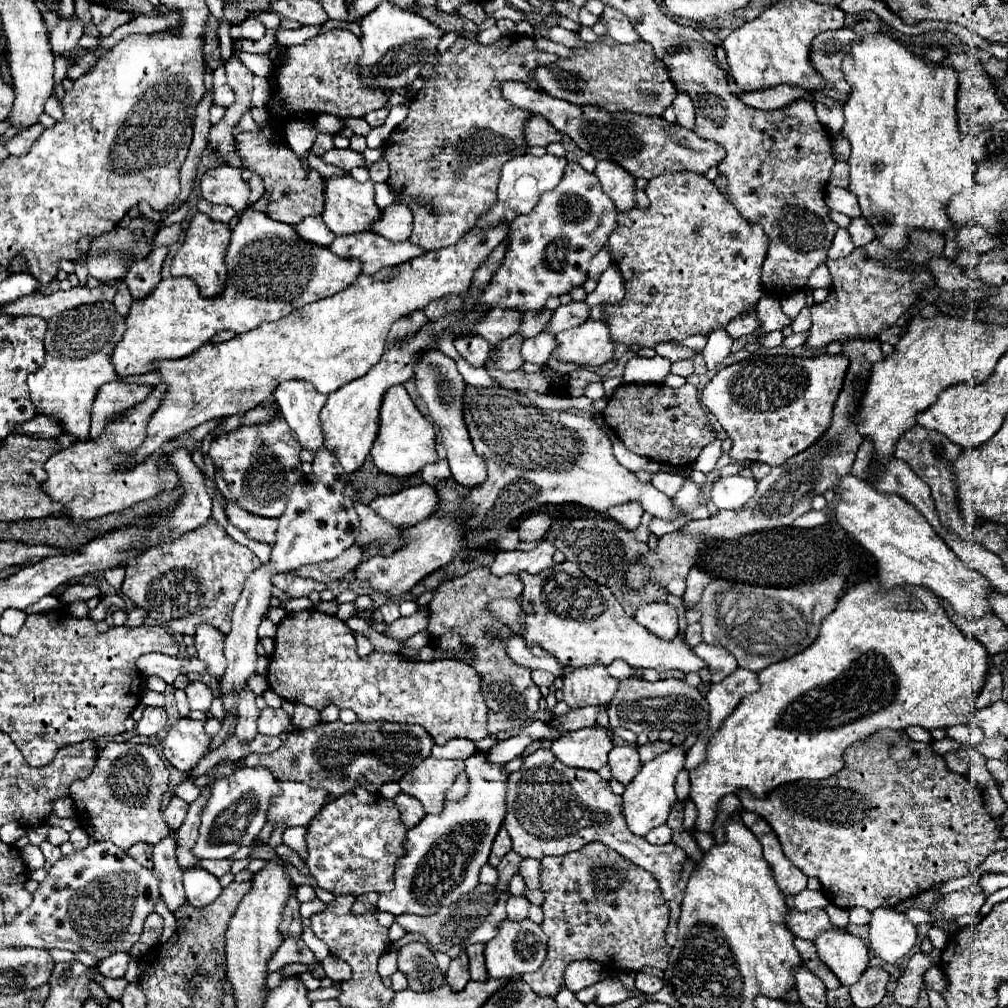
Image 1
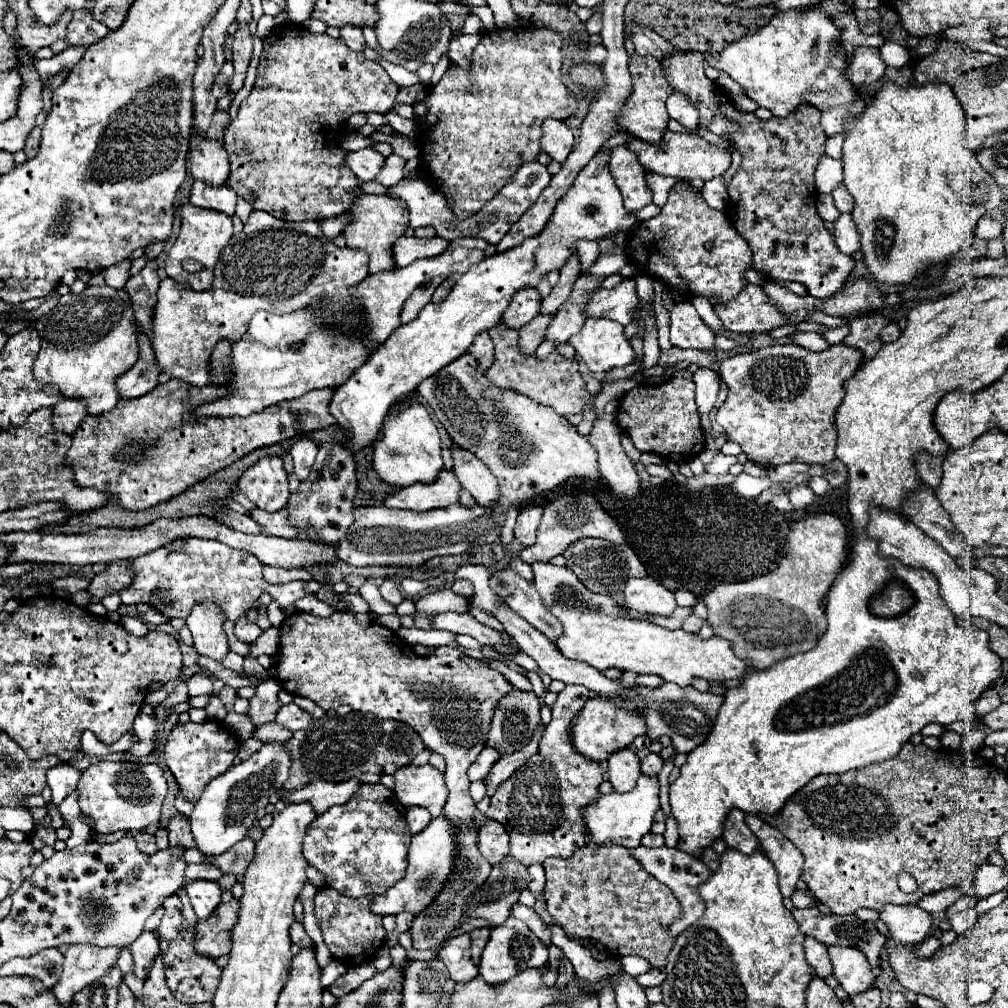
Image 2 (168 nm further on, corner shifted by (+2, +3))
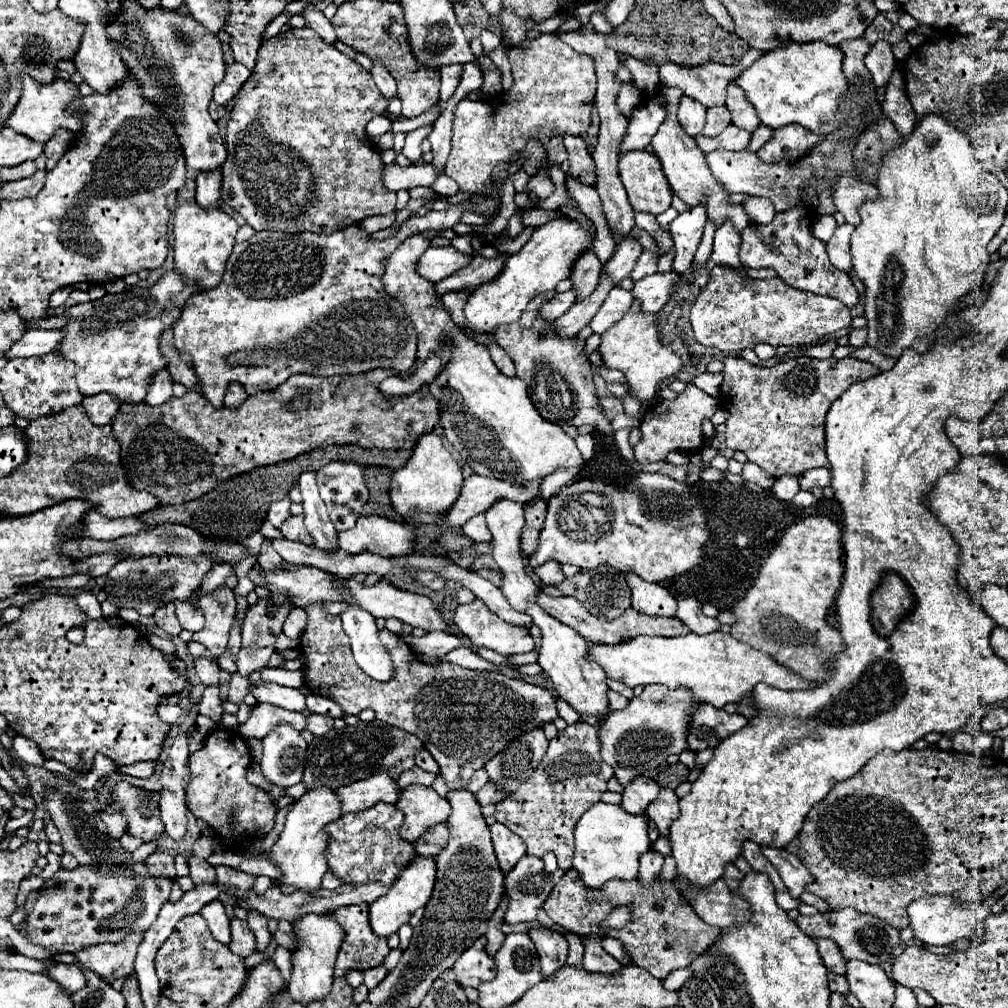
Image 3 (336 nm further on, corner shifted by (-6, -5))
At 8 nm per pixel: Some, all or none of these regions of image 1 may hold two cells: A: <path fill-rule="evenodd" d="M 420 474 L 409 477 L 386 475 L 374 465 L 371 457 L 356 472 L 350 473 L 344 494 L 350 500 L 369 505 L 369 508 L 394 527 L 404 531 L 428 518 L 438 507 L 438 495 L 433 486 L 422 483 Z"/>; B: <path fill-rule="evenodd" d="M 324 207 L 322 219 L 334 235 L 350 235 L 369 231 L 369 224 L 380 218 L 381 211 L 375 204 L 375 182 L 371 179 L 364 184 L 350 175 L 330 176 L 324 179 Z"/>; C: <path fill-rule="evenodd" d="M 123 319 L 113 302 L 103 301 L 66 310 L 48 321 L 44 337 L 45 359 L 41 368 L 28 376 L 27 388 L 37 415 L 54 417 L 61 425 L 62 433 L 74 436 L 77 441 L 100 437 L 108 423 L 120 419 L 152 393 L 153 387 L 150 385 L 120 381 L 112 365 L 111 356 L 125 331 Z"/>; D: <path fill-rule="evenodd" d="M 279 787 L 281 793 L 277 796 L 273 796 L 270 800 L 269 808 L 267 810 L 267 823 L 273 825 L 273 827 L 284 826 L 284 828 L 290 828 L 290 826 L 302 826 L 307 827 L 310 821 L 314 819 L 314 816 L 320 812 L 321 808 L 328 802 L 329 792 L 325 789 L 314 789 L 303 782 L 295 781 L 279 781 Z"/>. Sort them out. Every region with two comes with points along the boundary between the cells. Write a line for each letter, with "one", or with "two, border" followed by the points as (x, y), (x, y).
A: two, border (420, 484), (407, 485), (398, 491), (378, 495), (369, 505)
B: one
C: two, border (118, 379), (107, 381), (95, 394), (90, 415), (89, 438)
D: one

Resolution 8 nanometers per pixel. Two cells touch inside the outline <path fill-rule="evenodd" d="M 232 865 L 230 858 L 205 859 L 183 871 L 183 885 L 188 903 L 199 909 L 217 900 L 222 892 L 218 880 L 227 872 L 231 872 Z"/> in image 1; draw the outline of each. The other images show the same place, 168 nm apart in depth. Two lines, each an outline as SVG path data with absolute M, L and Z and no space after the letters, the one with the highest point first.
M230 858L226 859L205 859L199 860L197 862L199 867L204 868L205 871L210 872L210 874L214 874L216 878L221 878L227 872L231 872L233 861Z
M199 864L183 871L183 885L188 903L199 909L217 900L222 892L218 880L214 874L199 867Z

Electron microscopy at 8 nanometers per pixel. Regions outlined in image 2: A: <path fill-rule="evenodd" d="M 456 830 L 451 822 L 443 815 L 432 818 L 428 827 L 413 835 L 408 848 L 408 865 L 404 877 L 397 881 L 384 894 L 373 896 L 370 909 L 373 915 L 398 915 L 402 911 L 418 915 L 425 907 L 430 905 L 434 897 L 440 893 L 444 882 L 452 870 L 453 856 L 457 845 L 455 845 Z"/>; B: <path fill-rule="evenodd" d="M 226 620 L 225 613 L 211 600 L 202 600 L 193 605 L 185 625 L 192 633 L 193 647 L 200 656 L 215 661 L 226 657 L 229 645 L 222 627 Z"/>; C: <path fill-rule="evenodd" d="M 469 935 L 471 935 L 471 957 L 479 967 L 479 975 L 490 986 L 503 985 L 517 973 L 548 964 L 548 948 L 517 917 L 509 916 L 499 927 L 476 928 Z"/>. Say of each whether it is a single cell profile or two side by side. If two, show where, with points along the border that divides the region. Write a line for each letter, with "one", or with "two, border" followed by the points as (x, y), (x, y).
A: one
B: one
C: two, border (491, 928), (489, 937), (481, 952), (479, 963), (476, 965)

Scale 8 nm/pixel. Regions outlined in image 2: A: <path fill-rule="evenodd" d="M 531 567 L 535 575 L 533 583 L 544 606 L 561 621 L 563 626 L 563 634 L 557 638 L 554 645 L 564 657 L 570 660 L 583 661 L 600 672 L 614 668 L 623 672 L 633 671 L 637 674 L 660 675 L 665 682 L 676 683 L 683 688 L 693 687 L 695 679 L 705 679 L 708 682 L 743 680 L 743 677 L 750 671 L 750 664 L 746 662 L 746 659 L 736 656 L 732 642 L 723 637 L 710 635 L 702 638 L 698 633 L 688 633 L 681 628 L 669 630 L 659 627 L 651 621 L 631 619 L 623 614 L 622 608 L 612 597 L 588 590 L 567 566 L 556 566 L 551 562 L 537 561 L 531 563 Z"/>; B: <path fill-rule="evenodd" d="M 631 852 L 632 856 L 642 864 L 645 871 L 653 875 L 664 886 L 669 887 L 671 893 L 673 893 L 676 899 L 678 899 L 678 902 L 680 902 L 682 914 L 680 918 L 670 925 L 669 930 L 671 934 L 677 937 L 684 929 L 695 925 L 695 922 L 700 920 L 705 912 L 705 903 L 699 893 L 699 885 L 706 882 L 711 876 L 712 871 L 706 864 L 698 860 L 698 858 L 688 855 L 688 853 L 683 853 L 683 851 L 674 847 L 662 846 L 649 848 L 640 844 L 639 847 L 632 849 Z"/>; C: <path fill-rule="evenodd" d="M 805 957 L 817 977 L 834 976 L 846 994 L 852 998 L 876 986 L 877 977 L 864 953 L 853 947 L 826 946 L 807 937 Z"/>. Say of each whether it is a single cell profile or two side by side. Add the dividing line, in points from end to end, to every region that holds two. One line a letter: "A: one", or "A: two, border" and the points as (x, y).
A: one
B: one
C: two, border (828, 946), (827, 955), (832, 965), (833, 973)

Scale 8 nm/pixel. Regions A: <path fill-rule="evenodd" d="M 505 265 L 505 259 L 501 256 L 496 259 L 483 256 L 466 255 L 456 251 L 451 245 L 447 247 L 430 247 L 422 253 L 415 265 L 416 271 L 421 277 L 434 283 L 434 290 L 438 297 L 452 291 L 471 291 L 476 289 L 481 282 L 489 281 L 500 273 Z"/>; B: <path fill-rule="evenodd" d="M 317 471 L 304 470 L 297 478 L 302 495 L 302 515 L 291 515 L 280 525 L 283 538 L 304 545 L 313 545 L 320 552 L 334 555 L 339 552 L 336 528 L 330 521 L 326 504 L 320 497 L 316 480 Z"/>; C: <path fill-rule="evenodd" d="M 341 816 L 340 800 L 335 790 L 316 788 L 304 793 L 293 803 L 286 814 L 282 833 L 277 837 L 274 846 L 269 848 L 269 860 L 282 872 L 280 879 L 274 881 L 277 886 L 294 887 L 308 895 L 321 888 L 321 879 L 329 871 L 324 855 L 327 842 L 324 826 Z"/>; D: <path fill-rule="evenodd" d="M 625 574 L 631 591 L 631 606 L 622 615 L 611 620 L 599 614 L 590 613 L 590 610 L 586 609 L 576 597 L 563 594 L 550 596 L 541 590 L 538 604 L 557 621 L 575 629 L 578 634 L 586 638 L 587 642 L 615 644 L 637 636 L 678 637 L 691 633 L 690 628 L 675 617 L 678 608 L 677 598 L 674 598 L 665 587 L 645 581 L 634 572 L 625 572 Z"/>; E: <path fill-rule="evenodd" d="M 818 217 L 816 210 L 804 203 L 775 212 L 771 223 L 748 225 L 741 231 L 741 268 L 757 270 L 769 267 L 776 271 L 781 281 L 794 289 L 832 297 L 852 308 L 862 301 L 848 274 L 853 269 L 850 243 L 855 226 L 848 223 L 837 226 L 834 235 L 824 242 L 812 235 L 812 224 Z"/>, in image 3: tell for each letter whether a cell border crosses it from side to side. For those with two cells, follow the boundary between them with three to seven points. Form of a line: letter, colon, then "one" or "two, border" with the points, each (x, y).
A: two, border (472, 257), (458, 270), (434, 283)
B: two, border (303, 514), (304, 529), (313, 544)
C: one
D: two, border (630, 606), (646, 614), (674, 617)
E: two, border (827, 242), (826, 251), (828, 259), (837, 268), (847, 272)

